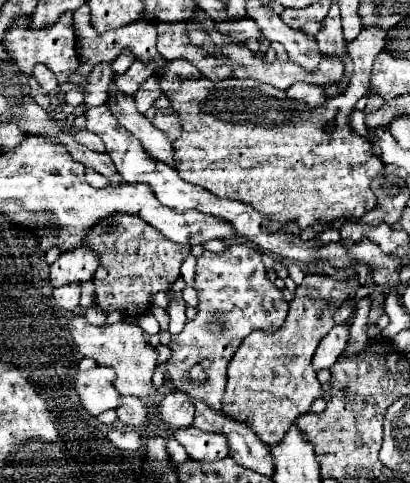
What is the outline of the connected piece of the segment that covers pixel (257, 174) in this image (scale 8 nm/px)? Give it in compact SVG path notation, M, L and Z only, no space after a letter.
M378 27L364 29L354 41L346 45L352 61L354 75L350 87L338 97L320 105L318 121L310 121L310 109L298 100L286 97L286 91L272 89L270 85L260 85L260 81L250 79L224 79L210 81L198 75L198 69L184 59L170 61L160 77L160 89L172 101L172 109L180 115L184 133L176 141L176 155L180 159L178 173L188 183L200 185L220 199L236 199L252 205L256 211L272 215L272 227L282 227L288 221L298 221L304 229L316 221L330 221L340 217L360 219L364 213L376 207L370 183L384 171L384 163L372 153L372 143L354 135L348 127L338 127L336 123L346 123L346 111L352 111L356 101L368 93L372 63L376 55L384 49L386 33Z

